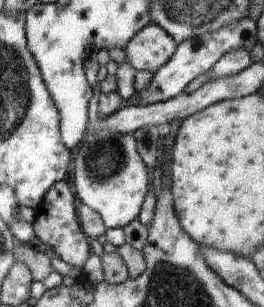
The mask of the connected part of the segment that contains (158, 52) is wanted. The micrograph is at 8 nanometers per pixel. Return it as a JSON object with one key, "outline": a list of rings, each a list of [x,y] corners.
{"outline":[[[150,23],[125,48],[127,60],[136,71],[156,73],[170,61],[176,51],[177,43],[162,27]]]}

